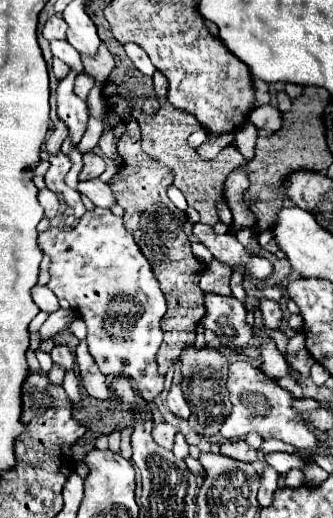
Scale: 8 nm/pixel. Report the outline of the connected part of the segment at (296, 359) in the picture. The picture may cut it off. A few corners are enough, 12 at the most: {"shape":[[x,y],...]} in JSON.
{"shape":[[299,350],[297,356],[287,356],[289,364],[305,377],[310,376],[315,364],[308,350]]}

